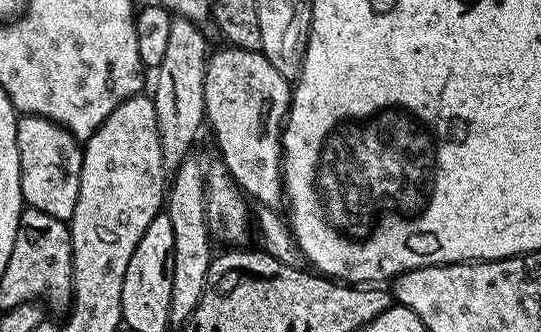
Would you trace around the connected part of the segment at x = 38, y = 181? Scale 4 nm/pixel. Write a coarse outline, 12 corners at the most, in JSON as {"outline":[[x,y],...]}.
{"outline":[[22,115],[22,201],[70,220],[83,144],[58,123]]}

